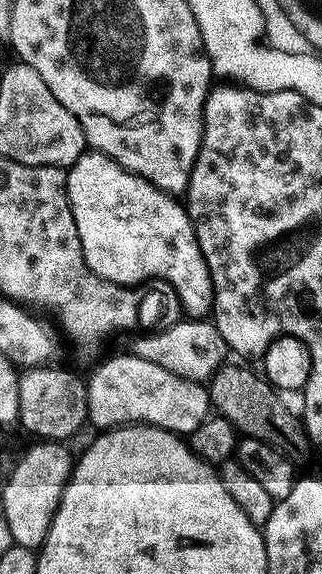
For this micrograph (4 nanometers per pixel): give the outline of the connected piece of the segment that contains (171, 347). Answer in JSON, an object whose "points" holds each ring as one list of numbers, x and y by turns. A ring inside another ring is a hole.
{"points":[[178,320,166,325,166,330,158,334,145,334,137,338,131,346,131,353,136,358,151,360,151,364,159,364,159,368,167,368,180,378,186,378,192,382,204,383,213,377,214,372,226,361,227,347,223,336,219,336,217,327,209,320]]}

